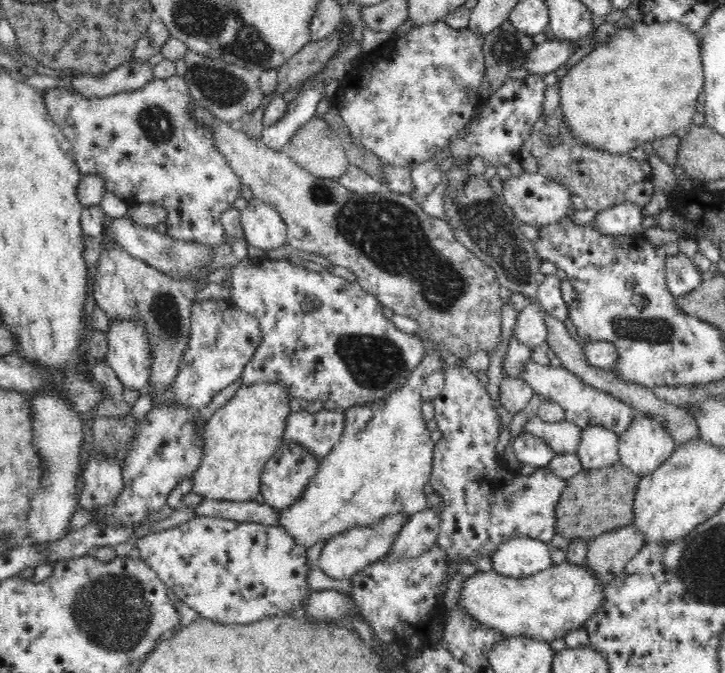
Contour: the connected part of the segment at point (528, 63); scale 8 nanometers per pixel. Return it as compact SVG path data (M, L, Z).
M549 37L548 40L536 45L528 52L522 66L530 75L546 76L565 65L570 56L574 54L574 48L576 46L570 42Z

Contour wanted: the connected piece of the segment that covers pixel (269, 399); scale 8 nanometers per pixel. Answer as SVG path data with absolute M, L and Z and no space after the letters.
M258 382L250 386L242 385L234 396L212 414L206 422L203 433L203 455L195 475L192 492L208 500L228 502L250 502L260 492L260 479L268 459L283 444L286 422L290 416L289 392L279 382Z

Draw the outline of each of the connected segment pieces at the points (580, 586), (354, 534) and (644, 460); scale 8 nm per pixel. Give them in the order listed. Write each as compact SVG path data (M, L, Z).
M554 565L531 577L508 578L495 571L478 571L467 576L461 585L457 604L465 616L478 624L499 630L506 636L525 636L544 641L562 638L575 631L603 605L603 590L588 565Z
M388 514L372 526L354 526L344 533L334 536L322 548L320 558L318 558L320 570L330 578L351 579L360 570L387 556L387 552L391 549L397 534L410 515Z
M634 412L632 425L619 437L619 462L643 477L660 468L676 447L660 421Z

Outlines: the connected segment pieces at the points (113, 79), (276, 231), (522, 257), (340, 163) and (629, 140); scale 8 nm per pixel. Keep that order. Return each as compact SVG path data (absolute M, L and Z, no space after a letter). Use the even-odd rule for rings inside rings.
M128 61L104 76L75 76L67 80L70 89L88 98L102 98L114 94L141 90L152 78L148 61Z
M254 198L241 210L245 240L260 250L269 251L287 242L287 226L280 213L268 203Z
M484 174L466 175L454 181L454 185L447 184L443 200L446 218L455 237L496 271L497 283L500 283L502 289L536 300L543 277L538 266L544 260L536 256L533 242L520 231L521 220L516 218L506 201L492 191Z
M315 116L303 124L281 150L286 153L298 166L318 178L337 179L349 167L349 158L343 140L331 129L331 126L320 116Z
M635 22L631 27L618 28L608 42L597 46L569 68L560 82L560 104L567 128L579 142L610 154L630 153L644 142L674 135L680 128L693 125L696 99L704 90L701 42L696 32L686 30L677 22L648 24Z

